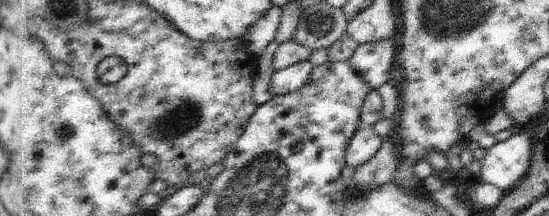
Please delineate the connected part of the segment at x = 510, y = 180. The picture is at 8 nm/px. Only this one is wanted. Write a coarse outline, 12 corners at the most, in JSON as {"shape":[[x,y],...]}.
{"shape":[[515,130],[480,160],[480,183],[511,190],[528,174],[533,141]]}

